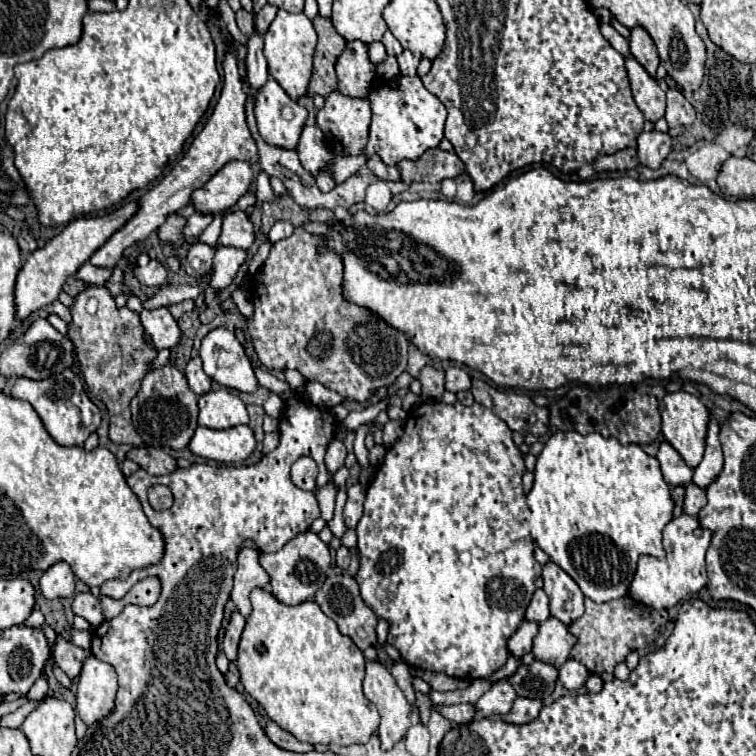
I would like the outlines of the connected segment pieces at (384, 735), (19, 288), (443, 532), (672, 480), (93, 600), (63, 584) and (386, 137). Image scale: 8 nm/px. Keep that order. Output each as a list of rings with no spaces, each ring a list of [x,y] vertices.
[[[366,660],[366,678],[364,678],[364,694],[370,702],[376,704],[378,712],[380,712],[380,730],[378,730],[378,736],[380,736],[380,742],[382,742],[382,748],[384,750],[390,750],[398,740],[402,740],[408,732],[410,726],[418,724],[420,722],[420,716],[418,716],[418,710],[414,712],[412,710],[412,704],[406,700],[404,692],[398,688],[394,676],[390,674],[390,670],[380,664],[378,660]]]
[[[132,200],[104,216],[82,216],[72,220],[58,236],[54,236],[46,246],[34,250],[26,260],[16,280],[16,312],[18,318],[28,318],[34,310],[44,308],[58,300],[58,294],[62,292],[62,284],[68,276],[74,276],[76,270],[88,262],[88,258],[106,244],[106,240],[118,232],[134,214],[138,212],[138,200]]]
[[[424,402],[408,414],[404,434],[386,450],[382,464],[378,466],[374,480],[366,492],[364,502],[364,516],[356,526],[358,534],[358,552],[360,552],[360,568],[356,574],[356,582],[360,586],[362,600],[374,610],[378,618],[384,618],[390,626],[388,630],[388,644],[392,644],[402,658],[416,668],[442,672],[452,678],[460,680],[476,680],[486,678],[498,668],[502,668],[508,660],[506,642],[518,630],[520,622],[524,620],[524,612],[532,600],[536,590],[536,578],[540,576],[540,564],[534,560],[534,540],[530,538],[530,528],[526,522],[528,506],[526,494],[522,490],[522,474],[524,474],[524,460],[516,444],[512,442],[512,432],[504,420],[500,420],[494,412],[486,406],[474,402],[472,406],[464,406],[460,402],[444,404],[444,402]]]
[[[662,442],[660,444],[660,450],[658,450],[658,456],[656,458],[660,462],[664,480],[670,486],[686,486],[686,484],[692,482],[694,470],[682,460],[682,456],[668,442]]]
[[[88,592],[84,594],[76,594],[74,596],[74,604],[72,604],[72,610],[76,616],[82,616],[86,618],[92,626],[98,626],[104,616],[102,616],[102,610],[100,610],[100,600]]]
[[[58,562],[42,574],[38,588],[46,598],[74,596],[74,572],[66,562]]]
[[[396,76],[394,80],[372,84],[364,100],[372,108],[370,140],[364,150],[366,158],[376,154],[386,166],[396,166],[400,160],[418,160],[426,150],[438,148],[444,138],[446,108],[424,88],[420,76]]]

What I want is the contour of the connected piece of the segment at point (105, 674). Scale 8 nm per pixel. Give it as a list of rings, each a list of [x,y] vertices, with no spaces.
[[[90,654],[84,660],[76,690],[76,712],[84,724],[102,720],[114,708],[116,690],[118,680],[114,668]]]

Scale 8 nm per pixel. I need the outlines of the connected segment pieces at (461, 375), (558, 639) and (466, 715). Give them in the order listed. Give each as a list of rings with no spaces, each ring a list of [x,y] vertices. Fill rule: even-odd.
[[[452,366],[446,370],[446,390],[450,392],[462,392],[462,390],[470,390],[470,376],[466,370]]]
[[[548,618],[540,624],[540,632],[534,638],[532,654],[534,660],[548,662],[560,668],[570,658],[570,648],[574,646],[574,636],[570,636],[568,628],[554,618]]]
[[[456,704],[456,706],[434,706],[440,714],[444,714],[452,724],[468,724],[476,718],[476,708],[472,704]]]

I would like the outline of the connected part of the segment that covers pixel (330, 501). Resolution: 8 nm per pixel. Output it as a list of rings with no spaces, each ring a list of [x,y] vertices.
[[[328,482],[328,484],[322,486],[322,488],[316,488],[314,494],[316,494],[318,506],[320,506],[322,518],[324,518],[324,520],[330,520],[330,516],[332,516],[332,512],[334,512],[334,500],[336,500],[336,486],[334,486],[334,482]]]

